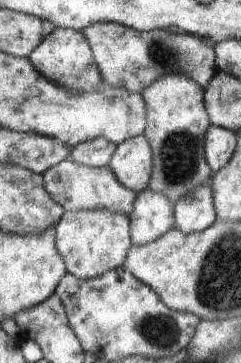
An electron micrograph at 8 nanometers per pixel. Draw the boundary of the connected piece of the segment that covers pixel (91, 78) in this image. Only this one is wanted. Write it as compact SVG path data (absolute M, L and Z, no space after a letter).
M58 28L51 37L44 40L44 43L31 55L29 60L47 80L66 90L72 90L76 94L96 92L96 90L102 90L102 86L104 86L105 81L96 66L91 44L82 31Z

